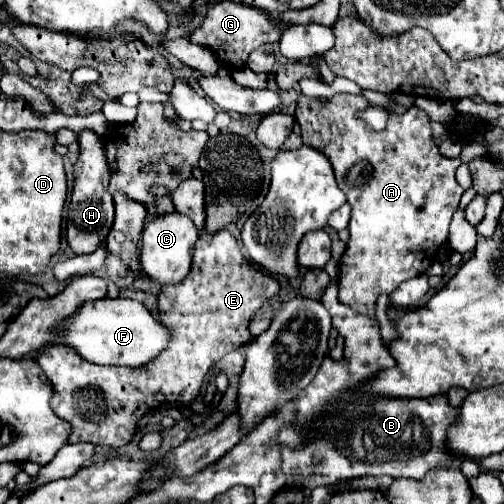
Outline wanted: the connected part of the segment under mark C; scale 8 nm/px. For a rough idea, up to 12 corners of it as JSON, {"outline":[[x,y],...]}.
{"outline":[[180,212],[146,222],[140,258],[160,284],[186,278],[198,228]]}

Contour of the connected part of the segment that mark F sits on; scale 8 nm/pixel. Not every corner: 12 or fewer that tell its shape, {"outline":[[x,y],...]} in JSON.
{"outline":[[130,298],[86,302],[56,344],[142,366],[172,332]]}

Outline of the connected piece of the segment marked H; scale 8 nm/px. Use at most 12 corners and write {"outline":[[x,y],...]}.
{"outline":[[80,132],[66,240],[90,254],[114,222],[102,138]]}

